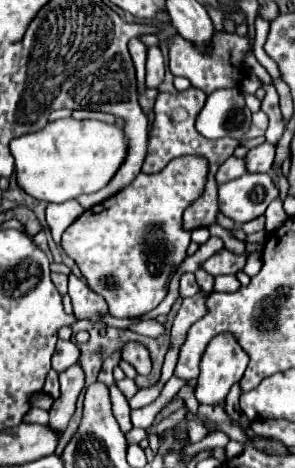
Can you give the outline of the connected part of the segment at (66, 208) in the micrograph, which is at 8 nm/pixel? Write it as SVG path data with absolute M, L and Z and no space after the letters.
M66 201L66 203L60 203L60 205L50 203L46 207L46 223L50 227L52 239L58 243L60 237L62 237L62 233L66 231L66 227L72 221L76 221L82 213L84 213L84 209L76 201Z

